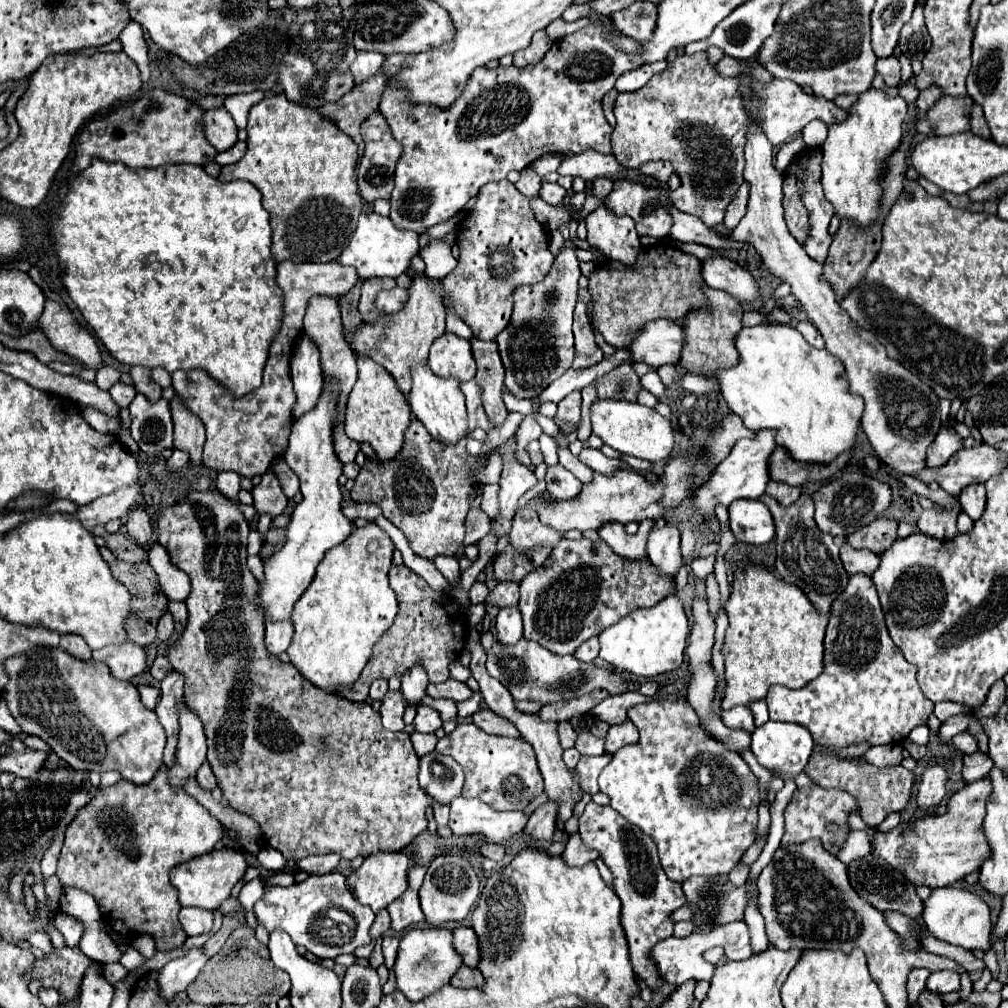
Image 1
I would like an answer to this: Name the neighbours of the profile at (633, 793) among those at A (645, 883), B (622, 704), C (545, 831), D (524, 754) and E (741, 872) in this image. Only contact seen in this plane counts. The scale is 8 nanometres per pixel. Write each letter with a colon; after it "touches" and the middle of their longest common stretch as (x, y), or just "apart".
A: touches (650, 837)
B: touches (635, 704)
C: apart
D: apart
E: touches (734, 865)

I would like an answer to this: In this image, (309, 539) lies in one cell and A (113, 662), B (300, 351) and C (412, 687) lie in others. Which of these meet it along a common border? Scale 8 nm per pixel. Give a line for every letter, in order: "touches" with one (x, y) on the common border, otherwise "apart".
A: apart
B: touches (314, 406)
C: apart

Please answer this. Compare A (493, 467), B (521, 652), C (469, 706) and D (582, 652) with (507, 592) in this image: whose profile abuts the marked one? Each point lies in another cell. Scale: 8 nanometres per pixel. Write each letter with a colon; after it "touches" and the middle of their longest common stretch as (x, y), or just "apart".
A: apart
B: apart
C: apart
D: apart

